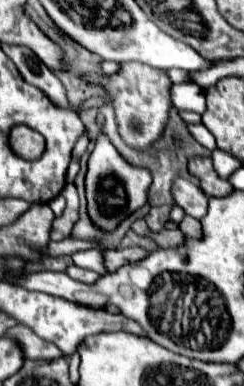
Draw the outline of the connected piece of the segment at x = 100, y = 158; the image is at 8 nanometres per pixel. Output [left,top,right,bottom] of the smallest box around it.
[85,135,151,231]

